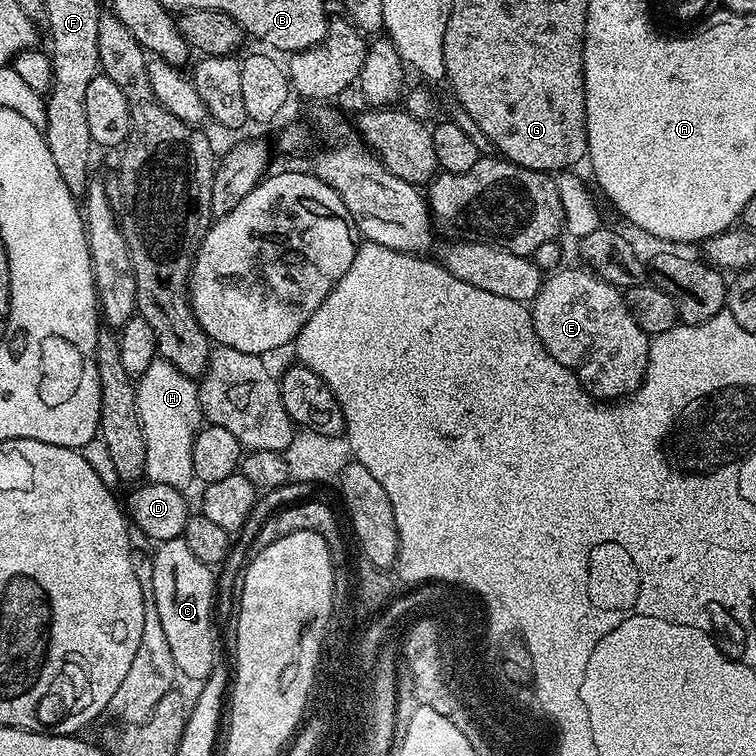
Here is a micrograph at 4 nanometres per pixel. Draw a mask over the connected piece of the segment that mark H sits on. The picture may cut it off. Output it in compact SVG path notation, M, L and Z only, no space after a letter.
M158 356L146 372L137 377L135 402L146 440L145 477L153 484L185 491L195 481L193 444L204 422L197 381Z

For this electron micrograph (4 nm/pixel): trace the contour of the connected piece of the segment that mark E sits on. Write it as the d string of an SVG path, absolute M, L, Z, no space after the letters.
M561 266L540 285L538 294L530 302L532 325L546 350L562 366L575 372L581 384L597 398L611 402L632 395L640 387L648 365L650 337L638 326L624 301L624 292L597 276L591 268Z

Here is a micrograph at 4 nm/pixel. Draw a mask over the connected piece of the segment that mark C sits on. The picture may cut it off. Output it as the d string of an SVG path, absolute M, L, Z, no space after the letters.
M183 536L159 541L159 543L155 545L155 548L156 552L153 551L151 553L152 565L154 566L154 602L158 602L158 618L162 618L162 630L166 633L166 643L170 646L170 654L174 654L174 666L176 667L177 673L179 673L183 679L198 678L205 681L209 674L218 668L218 662L216 662L216 632L212 629L212 616L214 617L214 609L217 607L217 577L212 577L213 569L209 564L200 561L197 556L192 553L190 546L186 546Z

